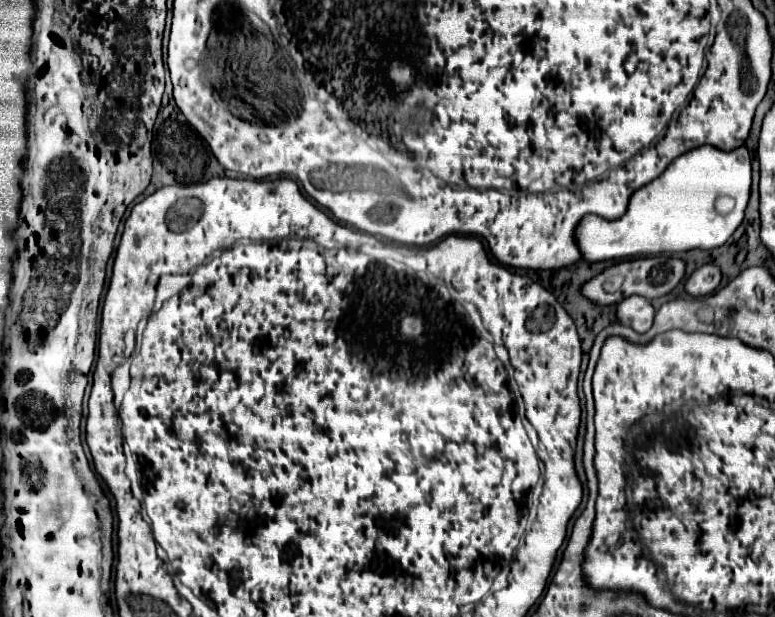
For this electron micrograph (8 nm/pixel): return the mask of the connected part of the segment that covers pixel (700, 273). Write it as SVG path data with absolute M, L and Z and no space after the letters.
M703 265L691 273L691 277L685 281L685 291L691 297L705 297L711 291L717 289L721 281L721 271L717 265Z

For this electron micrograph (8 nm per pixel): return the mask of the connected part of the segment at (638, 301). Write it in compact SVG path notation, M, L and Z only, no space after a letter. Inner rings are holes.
M627 297L617 305L617 321L621 325L629 325L637 333L645 333L651 329L655 317L655 309L643 297Z

